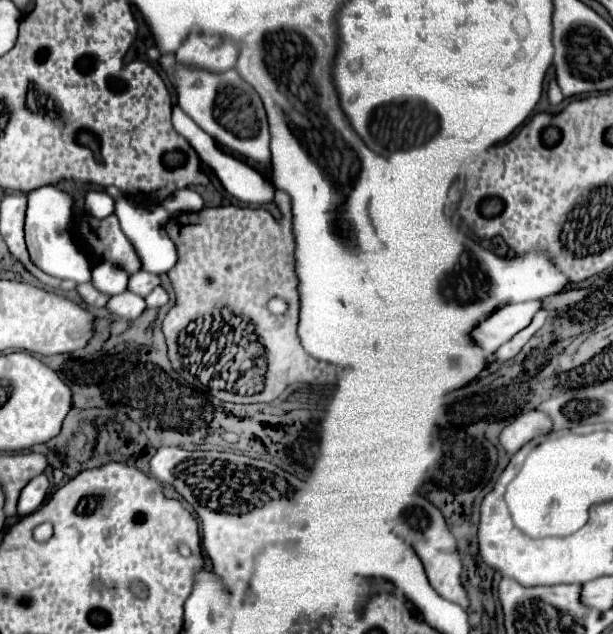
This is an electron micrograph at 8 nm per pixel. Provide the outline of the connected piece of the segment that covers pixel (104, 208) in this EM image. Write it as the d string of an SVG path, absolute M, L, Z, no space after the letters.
M90 190L84 196L84 208L98 220L110 216L114 212L114 200L100 190Z

